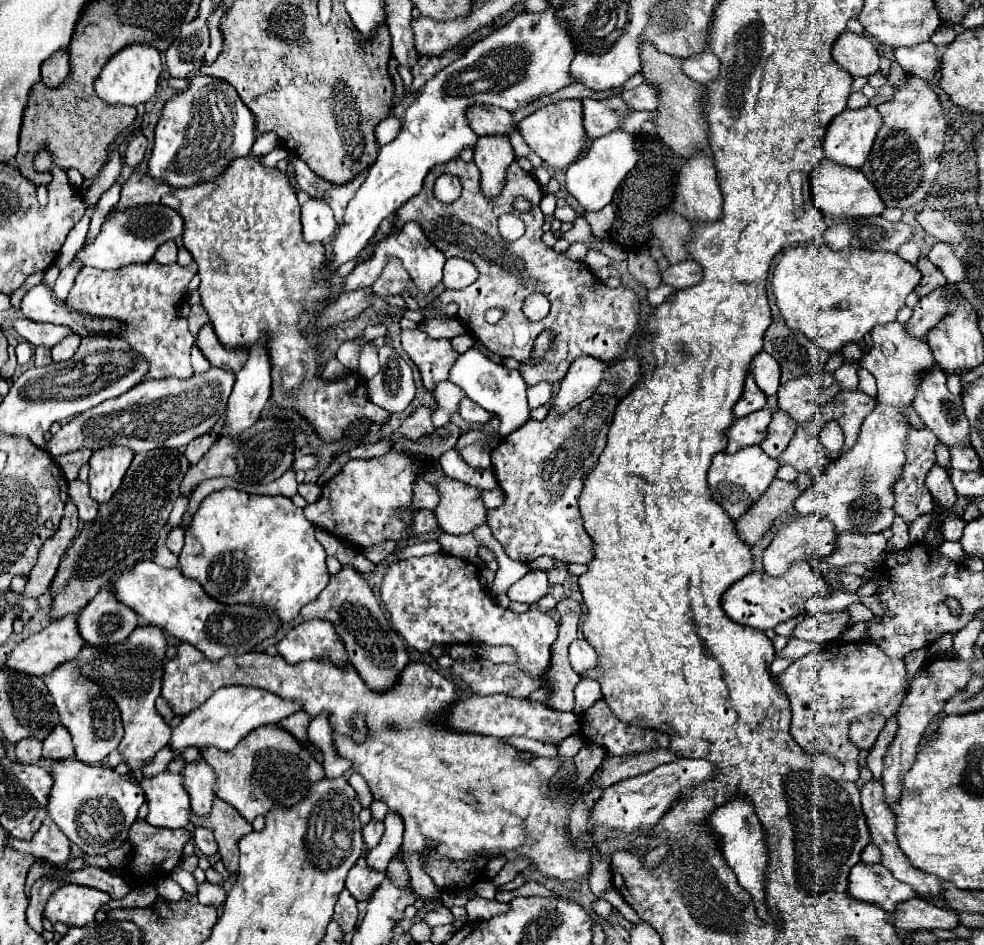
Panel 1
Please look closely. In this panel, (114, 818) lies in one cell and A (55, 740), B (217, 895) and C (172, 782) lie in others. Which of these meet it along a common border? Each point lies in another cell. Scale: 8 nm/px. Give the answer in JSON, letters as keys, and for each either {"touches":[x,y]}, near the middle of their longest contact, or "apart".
{"A":{"touches":[62,758]},"B":"apart","C":{"touches":[142,790]}}

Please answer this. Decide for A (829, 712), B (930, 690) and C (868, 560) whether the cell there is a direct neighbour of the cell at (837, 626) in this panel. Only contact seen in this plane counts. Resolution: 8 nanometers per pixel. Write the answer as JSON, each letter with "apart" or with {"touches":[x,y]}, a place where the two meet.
{"A":{"touches":[829,643]},"B":"apart","C":"apart"}

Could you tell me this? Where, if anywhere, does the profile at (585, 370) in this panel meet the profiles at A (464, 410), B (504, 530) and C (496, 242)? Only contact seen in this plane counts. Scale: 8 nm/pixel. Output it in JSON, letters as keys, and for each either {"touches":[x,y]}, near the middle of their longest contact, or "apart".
{"A":"apart","B":{"touches":[571,408]},"C":{"touches":[582,357]}}

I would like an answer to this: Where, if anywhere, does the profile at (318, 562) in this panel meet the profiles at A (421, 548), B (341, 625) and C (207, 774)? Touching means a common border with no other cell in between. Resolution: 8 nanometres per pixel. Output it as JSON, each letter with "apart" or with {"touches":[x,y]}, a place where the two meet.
{"A":"apart","B":{"touches":[317,596]},"C":"apart"}

